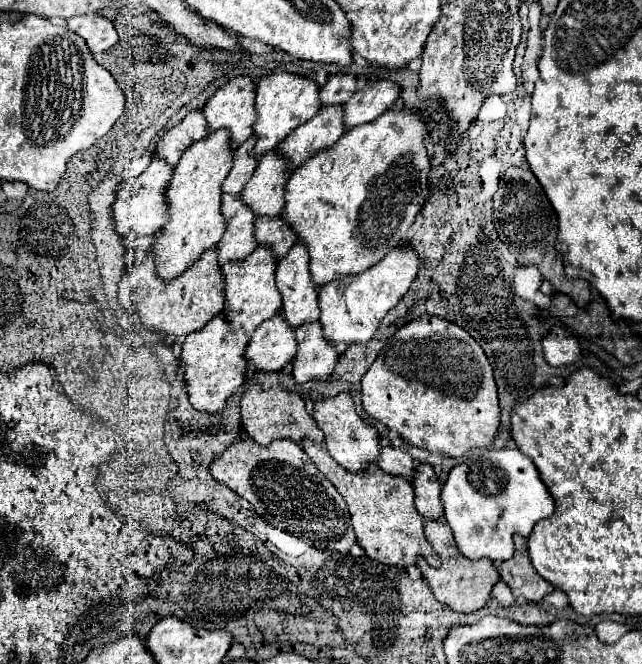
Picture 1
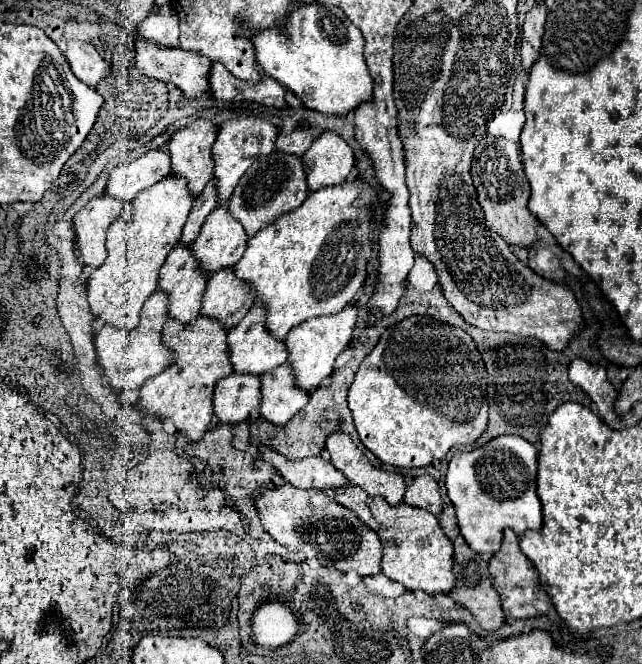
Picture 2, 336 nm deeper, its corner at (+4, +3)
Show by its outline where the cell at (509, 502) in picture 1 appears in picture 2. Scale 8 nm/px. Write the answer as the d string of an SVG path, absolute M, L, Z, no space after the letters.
M503 436L503 438L493 438L485 446L473 450L473 452L457 452L447 468L447 494L451 504L455 506L455 516L459 530L469 544L471 550L491 556L493 552L499 550L501 536L505 528L511 528L517 536L521 536L527 530L539 530L541 528L541 502L537 498L537 484L535 484L535 474L537 474L537 450L533 444L529 444L523 438L515 436Z

